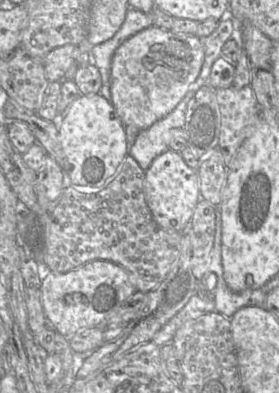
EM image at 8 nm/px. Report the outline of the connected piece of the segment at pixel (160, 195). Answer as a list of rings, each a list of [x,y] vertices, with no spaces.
[[[167,149],[145,172],[144,195],[154,221],[164,230],[186,232],[200,201],[198,171],[190,168],[179,152]]]

